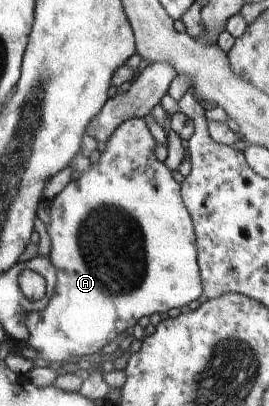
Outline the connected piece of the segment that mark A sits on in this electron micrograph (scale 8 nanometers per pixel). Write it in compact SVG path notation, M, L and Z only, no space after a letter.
M133 118L122 123L111 134L109 141L106 143L107 149L101 155L100 161L92 165L87 171L82 172L80 179L70 181L65 189L52 199L51 223L46 227L52 240L50 259L57 270L56 297L51 298L52 305L48 305L48 309L43 310L44 313L32 312L32 341L27 341L26 346L34 349L38 357L50 362L50 364L58 363L60 366L72 357L78 358L80 355L98 354L113 339L121 339L137 324L141 317L155 314L167 316L179 312L181 307L188 306L192 301L200 299L200 296L203 295L197 263L195 232L190 215L181 199L181 187L173 179L172 173L165 163L156 160L154 154L156 142L144 119Z

